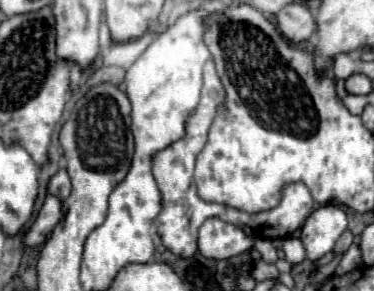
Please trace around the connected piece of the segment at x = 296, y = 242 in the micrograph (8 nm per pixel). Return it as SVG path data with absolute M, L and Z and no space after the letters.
M291 236L291 238L285 238L285 240L275 240L275 246L285 250L285 260L293 266L301 264L305 260L305 248L303 248L303 244L297 236Z

